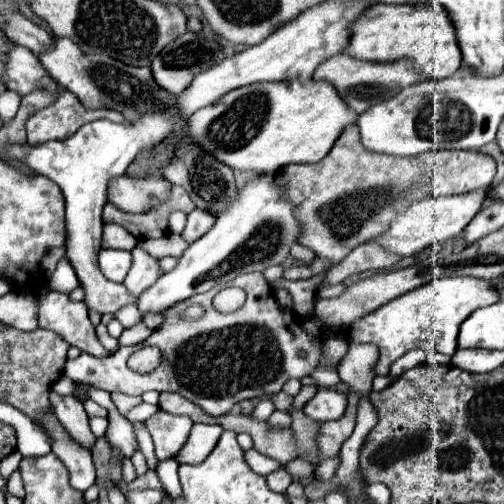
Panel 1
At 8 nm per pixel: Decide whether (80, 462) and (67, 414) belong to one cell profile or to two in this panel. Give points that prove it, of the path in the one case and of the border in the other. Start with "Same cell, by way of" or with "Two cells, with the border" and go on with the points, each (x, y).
Two cells, with the border (51, 407), (54, 407), (58, 420), (72, 435), (72, 438), (79, 442), (86, 450), (92, 451)

